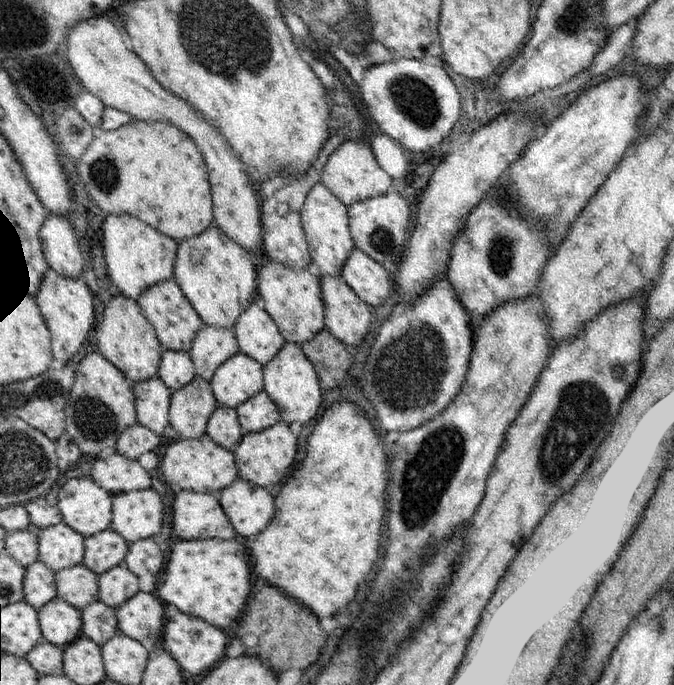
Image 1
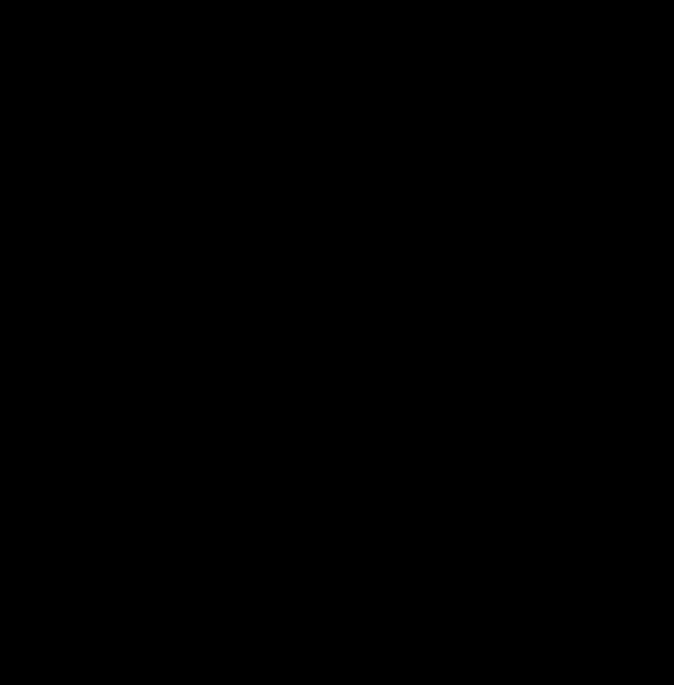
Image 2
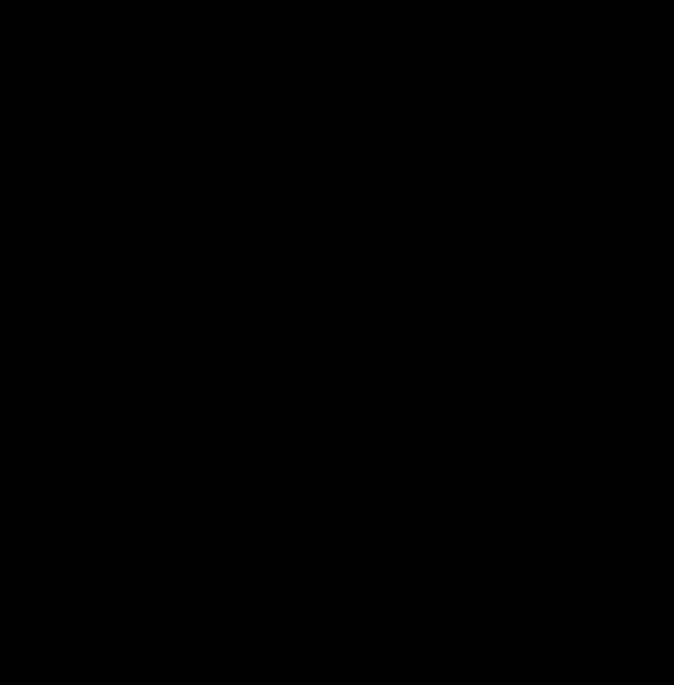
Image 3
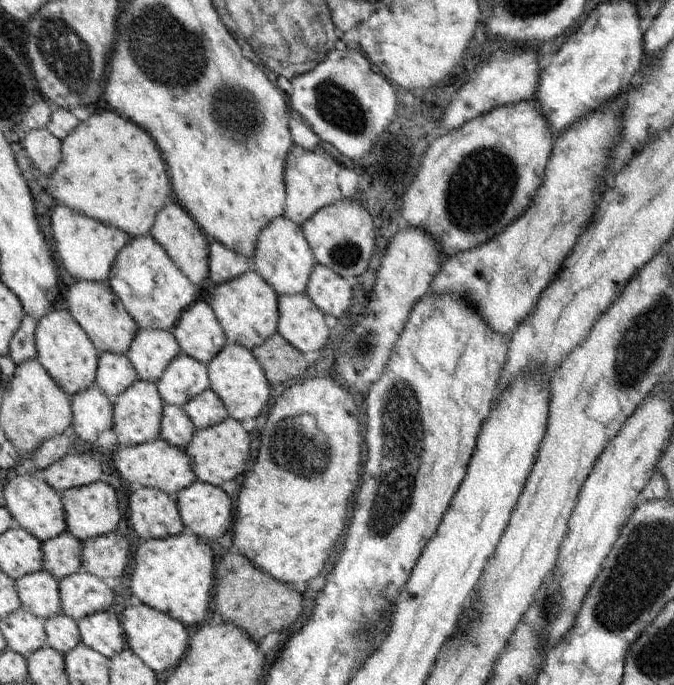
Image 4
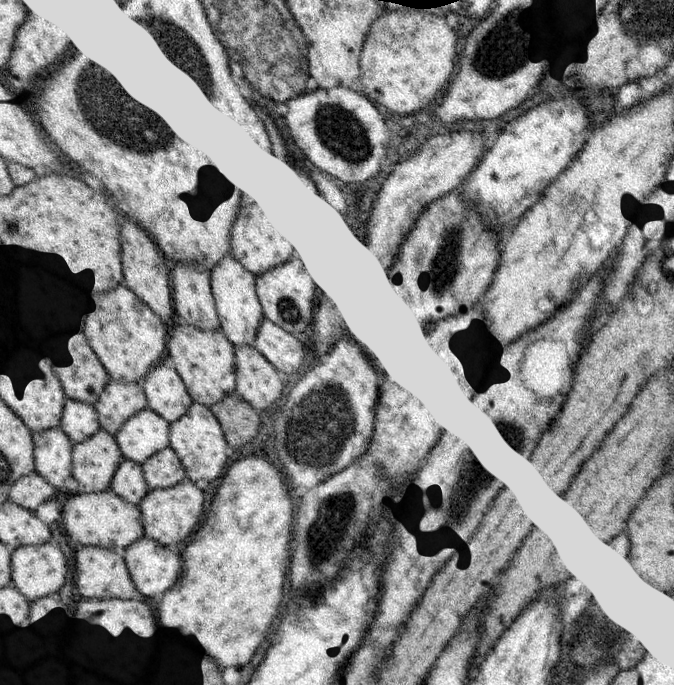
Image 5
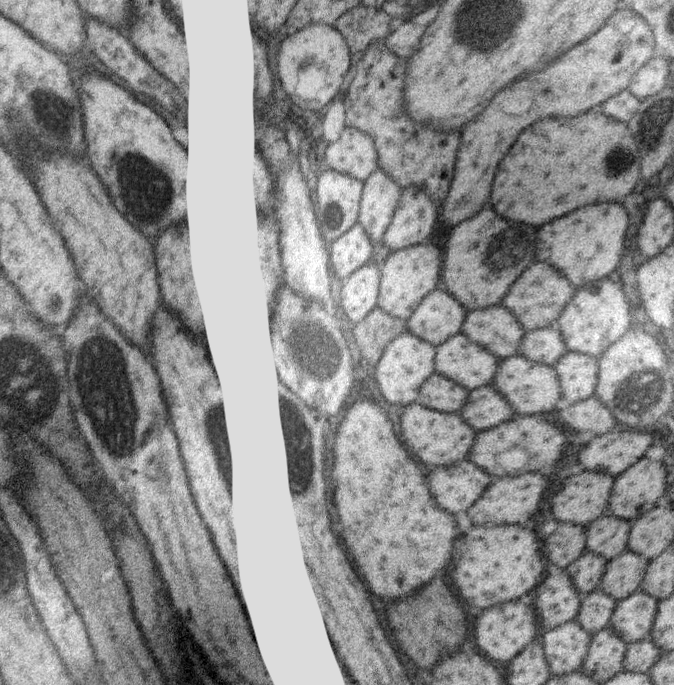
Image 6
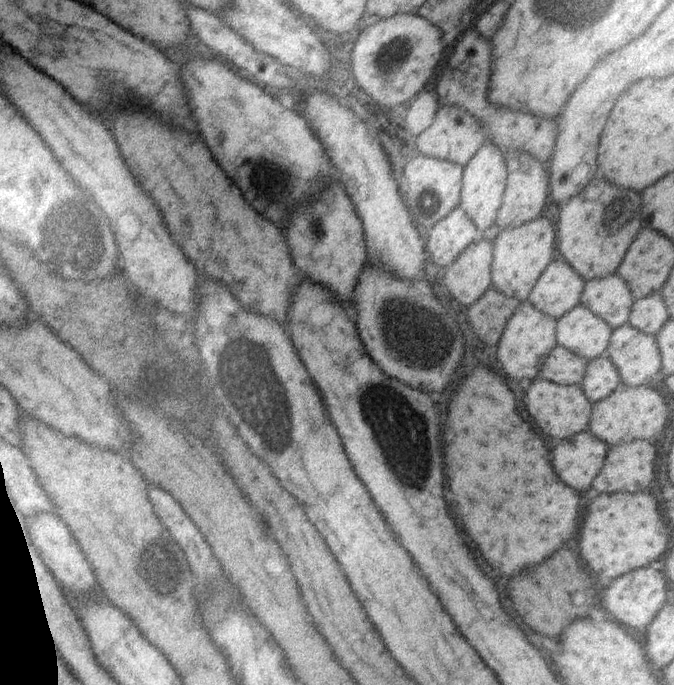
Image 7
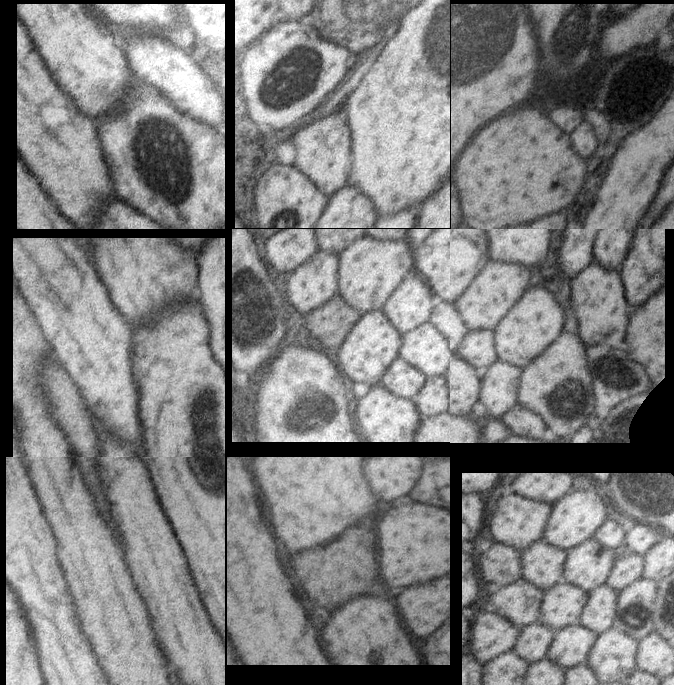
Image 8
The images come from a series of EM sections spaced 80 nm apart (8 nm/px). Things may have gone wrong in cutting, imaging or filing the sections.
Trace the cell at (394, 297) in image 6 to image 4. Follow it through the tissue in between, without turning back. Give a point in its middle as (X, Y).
(246, 308)

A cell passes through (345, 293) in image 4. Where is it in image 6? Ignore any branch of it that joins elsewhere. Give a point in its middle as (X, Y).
(351, 251)

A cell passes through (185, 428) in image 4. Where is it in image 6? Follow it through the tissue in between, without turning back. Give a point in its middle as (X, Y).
(486, 409)

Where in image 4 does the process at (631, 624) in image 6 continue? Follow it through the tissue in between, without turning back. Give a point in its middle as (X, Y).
(22, 633)

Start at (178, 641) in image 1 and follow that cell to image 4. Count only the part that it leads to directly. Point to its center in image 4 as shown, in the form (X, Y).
(159, 641)

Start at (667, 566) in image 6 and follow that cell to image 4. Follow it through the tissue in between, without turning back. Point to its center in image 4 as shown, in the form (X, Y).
(0, 597)

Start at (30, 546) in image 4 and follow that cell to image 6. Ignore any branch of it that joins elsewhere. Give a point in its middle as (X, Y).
(653, 534)

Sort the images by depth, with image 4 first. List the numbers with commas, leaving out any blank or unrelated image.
4, 8, 5, 1, 7, 6

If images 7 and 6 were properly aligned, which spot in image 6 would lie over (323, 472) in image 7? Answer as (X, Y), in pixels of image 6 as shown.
(157, 480)

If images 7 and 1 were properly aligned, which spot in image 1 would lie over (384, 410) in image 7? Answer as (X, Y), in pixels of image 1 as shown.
(441, 452)

